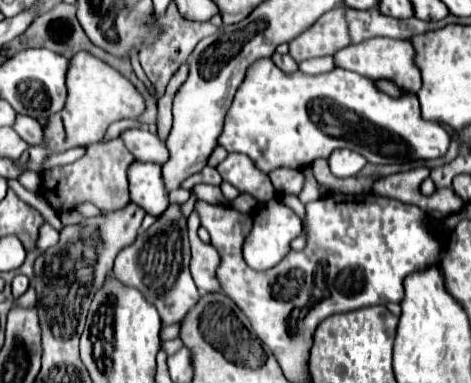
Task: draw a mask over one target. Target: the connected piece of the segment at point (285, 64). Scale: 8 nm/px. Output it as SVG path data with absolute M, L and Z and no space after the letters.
M273 53L271 55L271 59L273 59L273 63L281 69L281 71L285 71L285 73L293 73L293 71L297 71L299 69L299 65L295 63L295 59L287 53L287 55L279 55L279 53Z

